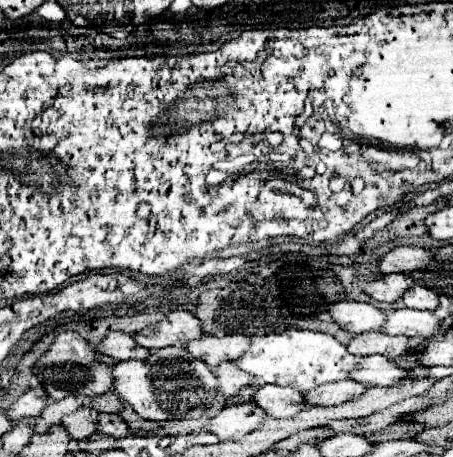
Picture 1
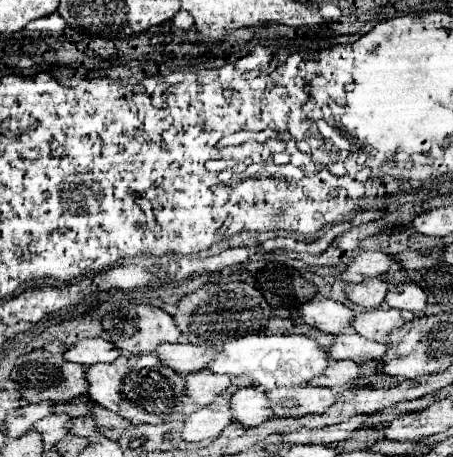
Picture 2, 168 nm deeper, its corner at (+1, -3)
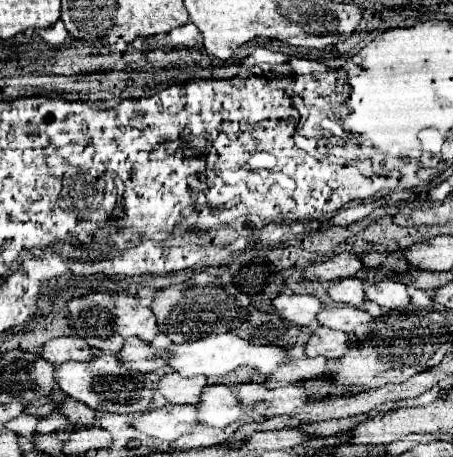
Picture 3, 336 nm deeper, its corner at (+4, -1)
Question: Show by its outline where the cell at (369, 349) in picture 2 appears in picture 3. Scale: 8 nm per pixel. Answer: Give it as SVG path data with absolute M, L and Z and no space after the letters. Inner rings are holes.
M317 327L309 341L305 343L305 355L307 357L317 357L317 355L323 355L327 359L337 359L341 355L347 353L349 349L349 341L345 337L343 331L333 331L333 329L327 329L327 327Z

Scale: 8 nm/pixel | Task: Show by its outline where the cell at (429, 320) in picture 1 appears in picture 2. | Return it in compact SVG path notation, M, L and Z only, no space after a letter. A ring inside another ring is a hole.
M354 307L352 327L366 339L382 341L390 331L404 327L408 317L400 309L362 309Z

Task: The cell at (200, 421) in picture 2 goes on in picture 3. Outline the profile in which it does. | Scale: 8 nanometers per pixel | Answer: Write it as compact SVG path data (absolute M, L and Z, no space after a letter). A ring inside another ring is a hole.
M165 405L161 409L145 411L143 415L129 421L131 427L163 439L163 441L175 441L183 433L189 431L189 427L195 425L197 409L193 405Z

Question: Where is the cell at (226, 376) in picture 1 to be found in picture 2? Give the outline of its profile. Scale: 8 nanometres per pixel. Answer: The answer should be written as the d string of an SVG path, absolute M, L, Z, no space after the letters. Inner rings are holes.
M196 371L186 375L186 385L188 385L188 395L198 403L198 405L210 405L220 393L224 393L230 387L232 379L228 375L218 375L212 371Z

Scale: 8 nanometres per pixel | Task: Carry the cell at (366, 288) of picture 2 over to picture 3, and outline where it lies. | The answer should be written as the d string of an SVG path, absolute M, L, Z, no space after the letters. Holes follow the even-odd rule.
M339 279L339 281L331 281L327 285L327 293L333 301L337 303L345 303L345 305L353 305L353 307L363 307L365 301L365 293L363 293L363 281L361 279Z

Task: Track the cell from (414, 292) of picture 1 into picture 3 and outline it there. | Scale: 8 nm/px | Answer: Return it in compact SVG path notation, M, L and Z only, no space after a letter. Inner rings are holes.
M379 281L379 283L365 283L365 299L375 301L383 309L405 309L409 307L409 293L403 283L397 281Z

